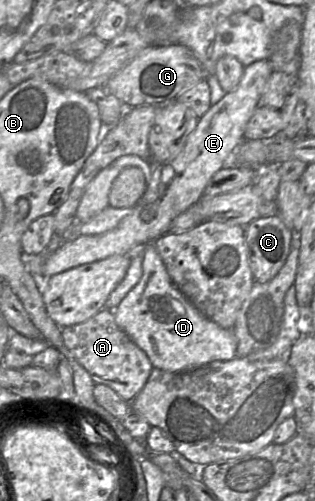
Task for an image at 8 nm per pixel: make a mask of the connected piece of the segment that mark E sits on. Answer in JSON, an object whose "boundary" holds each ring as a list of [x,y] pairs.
{"boundary":[[[268,59],[255,61],[244,68],[244,73],[238,86],[227,92],[226,95],[199,118],[198,124],[188,136],[183,150],[170,162],[150,163],[152,179],[147,189],[132,208],[132,213],[124,217],[113,229],[97,235],[77,235],[72,239],[66,239],[54,252],[50,253],[43,264],[43,277],[45,279],[64,272],[82,264],[99,261],[112,255],[130,255],[142,248],[147,243],[153,243],[158,237],[167,233],[172,221],[181,213],[187,211],[203,196],[204,190],[212,176],[225,164],[231,163],[234,150],[245,140],[246,125],[255,109],[261,104],[261,96],[273,70]]]}

